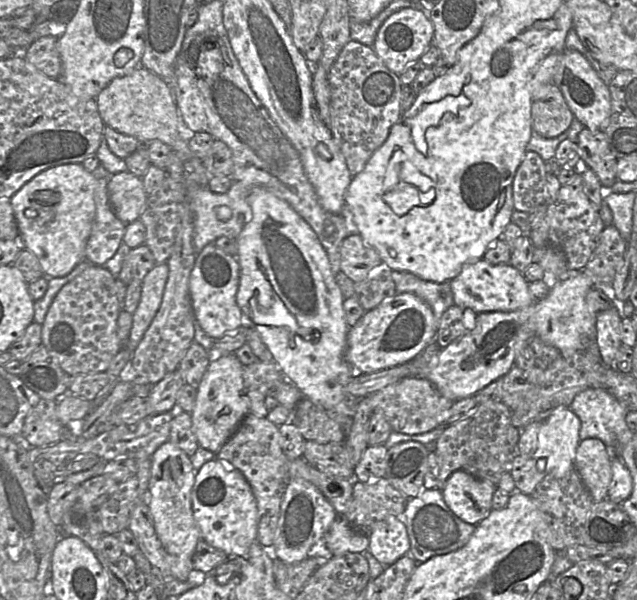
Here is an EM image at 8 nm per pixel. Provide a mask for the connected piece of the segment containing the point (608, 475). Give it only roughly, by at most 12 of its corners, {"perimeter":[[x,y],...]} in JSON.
{"perimeter":[[580,441],[575,468],[594,502],[607,498],[612,454]]}

